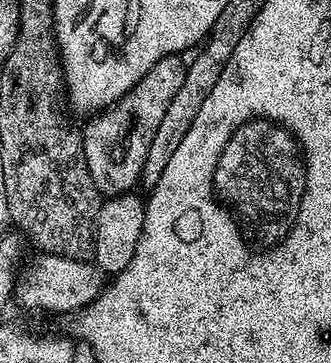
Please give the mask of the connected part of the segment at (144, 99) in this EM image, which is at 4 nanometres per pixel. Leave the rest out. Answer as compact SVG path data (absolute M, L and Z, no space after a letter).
M179 55L160 60L120 100L103 109L92 118L97 120L90 121L82 128L85 164L97 193L121 194L137 185L151 139L162 122L163 112L182 86L186 64L180 60L183 59Z

